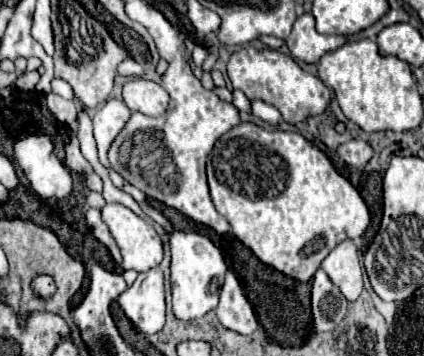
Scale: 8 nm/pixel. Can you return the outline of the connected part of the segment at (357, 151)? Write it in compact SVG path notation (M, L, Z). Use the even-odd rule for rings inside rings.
M352 140L352 142L344 144L344 146L340 146L336 156L342 162L346 162L350 168L362 170L368 164L368 160L372 158L372 154L374 152L372 152L372 148L370 148L368 142L364 142L364 140Z

